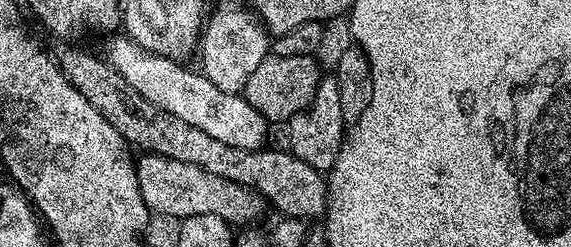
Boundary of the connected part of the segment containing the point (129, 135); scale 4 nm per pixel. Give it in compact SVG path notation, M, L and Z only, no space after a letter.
M77 47L61 48L57 62L89 105L93 105L93 109L97 109L97 113L101 113L101 117L105 117L105 121L109 121L109 125L113 125L132 148L140 147L139 151L143 153L200 166L208 173L217 173L217 177L250 187L270 204L272 202L283 217L315 221L326 212L327 179L324 172L313 169L313 165L305 165L305 161L292 155L290 150L250 151L225 145L225 141L209 137L205 129L189 125L189 121L181 121L181 117L173 117L173 113L162 111L153 105L153 101L141 97L141 93L137 93L137 89L133 89L133 85L129 85L129 81L125 81L106 58L97 59Z

